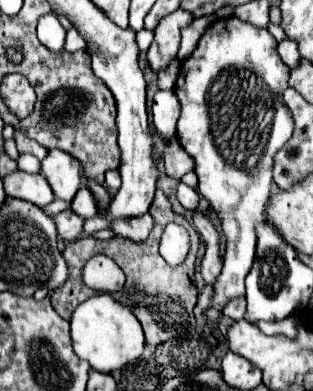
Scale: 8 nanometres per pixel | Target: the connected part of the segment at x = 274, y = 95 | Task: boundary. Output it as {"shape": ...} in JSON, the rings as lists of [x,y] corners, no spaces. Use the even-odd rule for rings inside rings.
{"shape":[[[230,17],[230,19],[218,19],[216,23],[210,25],[210,29],[202,35],[202,39],[198,41],[198,47],[194,49],[194,53],[182,61],[180,69],[182,73],[178,73],[178,79],[176,79],[176,87],[174,87],[174,93],[182,105],[182,115],[178,119],[178,141],[180,145],[186,149],[186,153],[190,153],[196,161],[196,175],[198,175],[198,191],[200,195],[210,203],[210,207],[218,213],[220,217],[220,223],[222,223],[222,231],[226,235],[226,253],[224,253],[224,267],[222,267],[222,273],[218,275],[216,283],[212,285],[214,287],[214,295],[212,295],[212,301],[210,301],[210,307],[204,311],[204,317],[208,321],[214,321],[218,323],[222,319],[222,309],[232,301],[232,299],[238,299],[244,295],[244,277],[248,275],[250,267],[252,267],[252,259],[254,259],[254,253],[256,253],[256,223],[260,223],[260,219],[264,219],[264,209],[266,209],[266,201],[270,199],[270,191],[272,191],[272,167],[274,167],[274,155],[284,147],[284,143],[292,137],[292,129],[294,129],[294,121],[292,121],[292,115],[288,111],[288,107],[284,105],[282,101],[282,93],[284,89],[288,87],[288,73],[290,69],[284,65],[284,61],[280,59],[278,51],[278,41],[266,31],[266,29],[260,29],[260,27],[254,27],[250,23],[244,23],[244,21],[238,21],[236,17]]]}

